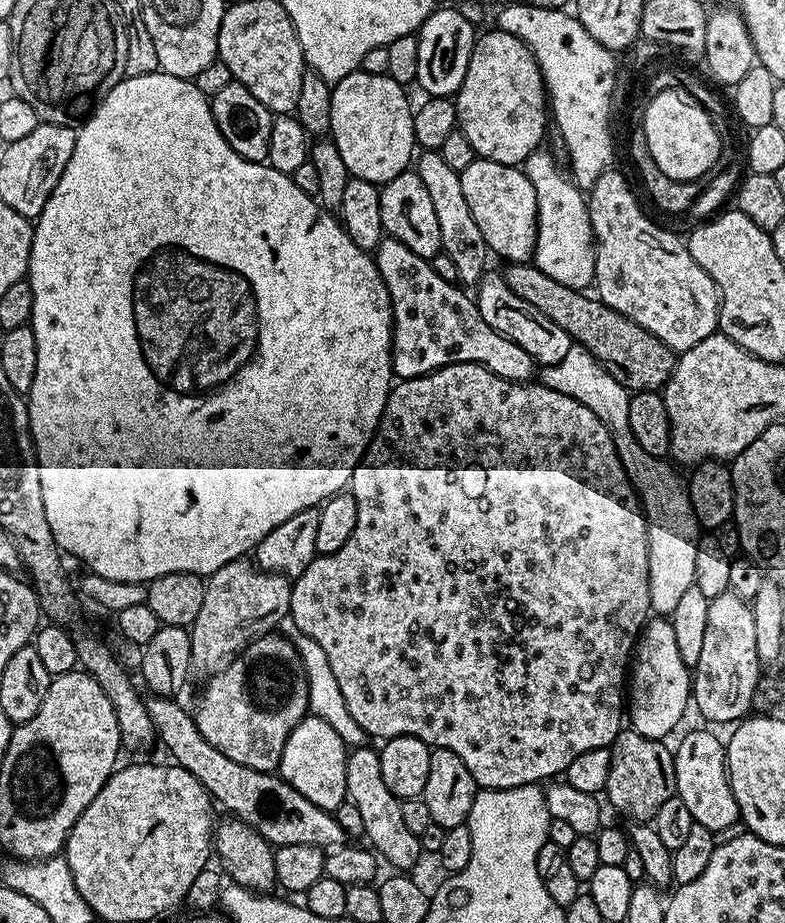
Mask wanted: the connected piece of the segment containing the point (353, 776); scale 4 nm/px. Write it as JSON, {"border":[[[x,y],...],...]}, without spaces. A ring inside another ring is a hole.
{"border":[[[356,746],[348,753],[346,762],[346,790],[348,799],[358,806],[362,814],[362,826],[367,843],[381,857],[384,856],[393,864],[396,870],[412,870],[416,864],[416,859],[422,856],[419,836],[410,834],[410,830],[405,825],[402,818],[402,806],[399,798],[386,786],[386,781],[382,779],[382,762],[380,753],[374,747]],[[384,855],[384,856],[383,856]]]}

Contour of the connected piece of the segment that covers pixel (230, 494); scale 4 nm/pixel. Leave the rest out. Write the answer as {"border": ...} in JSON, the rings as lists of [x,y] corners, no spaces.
{"border":[[[158,71],[158,72],[151,72],[151,73],[150,73],[150,74],[142,74],[142,75],[141,75],[141,76],[125,76],[125,77],[124,77],[124,79],[122,79],[122,80],[120,80],[120,81],[118,81],[118,83],[117,83],[117,84],[115,84],[115,86],[114,86],[114,87],[113,87],[113,88],[111,88],[111,89],[110,89],[110,91],[109,91],[109,92],[107,92],[107,93],[106,93],[106,95],[104,95],[104,99],[103,99],[103,100],[101,100],[101,101],[100,101],[100,103],[99,103],[99,104],[97,104],[97,105],[96,105],[96,107],[95,107],[95,108],[93,108],[93,109],[92,109],[92,111],[91,111],[91,113],[90,113],[90,115],[89,115],[89,116],[88,116],[88,117],[87,117],[87,119],[85,119],[85,120],[84,120],[84,121],[83,121],[83,123],[81,123],[81,124],[80,124],[80,125],[79,125],[79,128],[78,128],[78,131],[77,131],[77,133],[76,133],[76,141],[75,141],[75,142],[74,142],[74,154],[70,154],[70,162],[66,162],[66,170],[62,170],[62,178],[58,178],[58,186],[54,186],[54,190],[53,190],[53,191],[52,191],[52,193],[51,193],[51,194],[50,194],[50,198],[49,198],[49,199],[48,199],[48,201],[47,201],[47,202],[46,202],[46,206],[45,206],[45,207],[44,207],[44,209],[43,209],[43,210],[42,210],[42,214],[41,214],[41,215],[40,215],[40,217],[37,217],[37,218],[36,218],[36,219],[35,219],[35,222],[34,222],[34,227],[33,227],[33,229],[32,229],[32,249],[31,249],[31,250],[30,250],[30,262],[29,262],[29,263],[28,263],[28,275],[27,275],[27,277],[26,277],[26,279],[27,279],[27,281],[28,281],[28,285],[29,285],[29,286],[30,286],[30,290],[31,290],[31,291],[32,291],[32,293],[33,293],[33,294],[34,294],[34,310],[33,310],[33,311],[32,311],[32,318],[31,318],[31,321],[30,321],[30,327],[31,327],[31,328],[32,328],[32,329],[33,329],[33,330],[34,330],[34,342],[38,342],[38,370],[34,370],[34,386],[30,386],[30,390],[29,390],[29,391],[28,391],[28,393],[27,393],[27,394],[26,394],[26,403],[27,403],[27,405],[28,405],[28,417],[29,417],[29,418],[30,418],[30,430],[31,430],[31,431],[32,431],[32,441],[33,441],[33,442],[34,442],[34,446],[35,446],[35,447],[36,447],[36,457],[37,457],[37,458],[38,458],[38,462],[39,462],[39,463],[40,463],[40,473],[41,473],[41,474],[42,474],[42,506],[46,506],[46,522],[50,522],[50,534],[54,534],[54,542],[55,542],[55,543],[56,543],[56,545],[57,545],[57,546],[59,546],[59,548],[60,548],[60,551],[61,551],[61,553],[64,553],[64,554],[67,554],[67,555],[68,555],[68,552],[69,552],[69,554],[70,554],[70,555],[72,555],[72,556],[77,556],[77,558],[78,558],[78,559],[80,559],[80,560],[81,560],[81,562],[82,562],[82,563],[84,563],[84,564],[85,564],[85,566],[86,566],[86,567],[88,567],[88,568],[85,568],[85,569],[87,569],[87,571],[88,571],[88,572],[89,572],[89,573],[91,573],[91,575],[93,575],[93,576],[101,576],[101,577],[102,577],[102,578],[106,578],[106,579],[107,579],[107,580],[113,580],[113,581],[114,581],[114,582],[126,582],[126,583],[127,583],[127,584],[143,584],[143,583],[145,583],[145,582],[151,582],[151,581],[154,581],[154,580],[157,580],[157,578],[159,578],[159,576],[165,576],[165,575],[166,575],[166,574],[174,574],[174,573],[175,573],[175,572],[192,572],[192,573],[194,573],[194,575],[196,575],[196,576],[202,576],[202,577],[205,577],[205,578],[207,578],[207,577],[209,577],[209,576],[211,576],[211,575],[212,575],[212,573],[213,573],[213,572],[217,572],[217,571],[218,571],[218,569],[219,569],[219,568],[221,568],[221,567],[222,567],[222,566],[226,566],[226,565],[227,565],[227,564],[229,564],[229,563],[230,563],[230,562],[234,562],[234,561],[235,561],[235,560],[238,560],[238,559],[241,559],[241,558],[244,558],[244,557],[247,557],[247,556],[248,556],[248,555],[249,555],[249,553],[251,553],[251,552],[252,552],[252,551],[253,551],[253,549],[255,549],[255,547],[256,547],[256,545],[258,545],[258,544],[260,544],[260,543],[261,543],[261,542],[262,542],[262,538],[266,538],[266,534],[270,534],[270,530],[274,530],[274,526],[282,526],[282,522],[286,522],[286,518],[294,518],[294,514],[298,514],[298,513],[299,513],[299,512],[301,512],[301,511],[302,511],[302,510],[306,510],[306,509],[307,509],[307,508],[315,508],[315,507],[317,507],[317,506],[319,506],[319,505],[321,505],[321,504],[323,504],[323,503],[324,503],[324,501],[325,501],[325,500],[328,500],[328,499],[329,499],[329,498],[331,498],[331,497],[332,497],[332,496],[334,496],[334,495],[336,495],[336,493],[337,493],[337,492],[343,492],[343,491],[345,491],[345,489],[347,489],[347,488],[348,488],[348,487],[349,487],[349,485],[351,485],[351,483],[352,483],[352,475],[353,475],[353,474],[354,474],[354,470],[355,470],[355,469],[356,469],[356,467],[357,467],[357,466],[358,466],[358,465],[359,465],[359,464],[360,464],[360,462],[361,462],[361,460],[363,460],[363,458],[364,458],[364,451],[366,451],[366,450],[367,450],[367,448],[368,448],[368,444],[369,444],[369,442],[371,442],[371,441],[372,441],[372,437],[373,437],[373,436],[375,436],[375,435],[376,435],[376,428],[377,428],[377,426],[379,426],[379,425],[380,425],[380,419],[381,419],[381,418],[382,418],[382,414],[383,414],[383,413],[384,413],[384,407],[385,407],[385,406],[386,406],[386,402],[387,402],[387,401],[388,401],[388,394],[389,394],[389,392],[391,392],[391,391],[392,391],[392,389],[393,389],[393,387],[394,387],[394,373],[393,373],[393,371],[392,371],[392,303],[391,303],[391,302],[390,302],[390,298],[389,298],[389,297],[388,297],[388,291],[387,291],[387,290],[386,290],[386,282],[382,282],[382,274],[378,274],[378,266],[377,266],[377,265],[376,265],[376,261],[375,261],[375,259],[374,259],[374,256],[373,256],[373,253],[372,253],[372,252],[371,252],[371,251],[368,251],[368,250],[365,250],[365,249],[362,249],[362,248],[359,248],[359,247],[358,247],[358,246],[354,246],[354,238],[350,238],[350,234],[349,234],[349,233],[348,233],[348,232],[347,232],[347,231],[346,231],[346,230],[345,230],[345,228],[344,228],[344,225],[343,225],[343,223],[341,223],[341,221],[340,221],[340,220],[339,220],[339,219],[337,219],[337,217],[336,217],[336,216],[335,216],[335,215],[333,215],[333,213],[332,213],[332,212],[331,212],[331,211],[329,211],[329,209],[326,209],[326,208],[322,208],[322,207],[320,207],[320,205],[319,205],[319,203],[317,203],[317,201],[316,201],[316,200],[315,200],[315,199],[313,199],[313,197],[310,197],[310,196],[307,196],[307,195],[306,195],[306,194],[302,194],[302,190],[298,190],[298,186],[294,186],[294,182],[293,182],[293,181],[292,181],[292,177],[291,177],[291,175],[289,175],[289,173],[287,173],[287,172],[279,172],[279,171],[278,171],[278,170],[274,170],[274,169],[273,169],[273,168],[272,168],[272,167],[271,167],[271,166],[270,166],[270,165],[269,165],[269,164],[268,164],[268,163],[266,163],[266,162],[261,162],[261,161],[258,161],[258,160],[247,160],[247,159],[246,159],[246,158],[242,158],[242,154],[238,154],[238,153],[237,153],[237,152],[234,152],[234,151],[232,151],[232,147],[231,147],[231,146],[230,146],[230,142],[226,142],[226,140],[225,140],[225,139],[224,139],[224,138],[222,138],[222,134],[221,134],[221,133],[220,133],[220,131],[219,131],[219,130],[218,130],[218,128],[217,128],[217,126],[216,126],[216,123],[215,123],[215,122],[214,122],[214,114],[213,114],[213,113],[212,113],[212,106],[211,106],[211,103],[210,103],[210,100],[209,100],[209,97],[206,97],[206,96],[204,96],[204,95],[203,95],[203,94],[202,94],[202,90],[198,90],[198,86],[197,86],[197,85],[196,85],[196,83],[195,83],[195,82],[192,82],[192,83],[189,83],[189,81],[187,81],[187,80],[183,80],[183,79],[182,79],[182,78],[178,78],[178,77],[177,77],[177,76],[172,76],[172,75],[171,75],[171,74],[170,74],[170,73],[168,73],[168,72],[161,72],[161,71]]]}

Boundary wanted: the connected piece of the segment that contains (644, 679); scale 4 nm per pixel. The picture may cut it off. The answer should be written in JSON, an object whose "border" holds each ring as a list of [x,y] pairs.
{"border":[[[652,618],[640,630],[634,649],[634,663],[630,668],[630,687],[626,692],[626,716],[632,719],[631,731],[642,734],[651,740],[664,740],[676,728],[676,723],[684,716],[684,707],[689,707],[692,691],[690,670],[678,654],[678,641],[674,639],[674,626],[671,619]]]}

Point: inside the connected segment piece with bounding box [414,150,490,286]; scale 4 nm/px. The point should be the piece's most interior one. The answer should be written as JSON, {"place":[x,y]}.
{"place":[462,242]}

